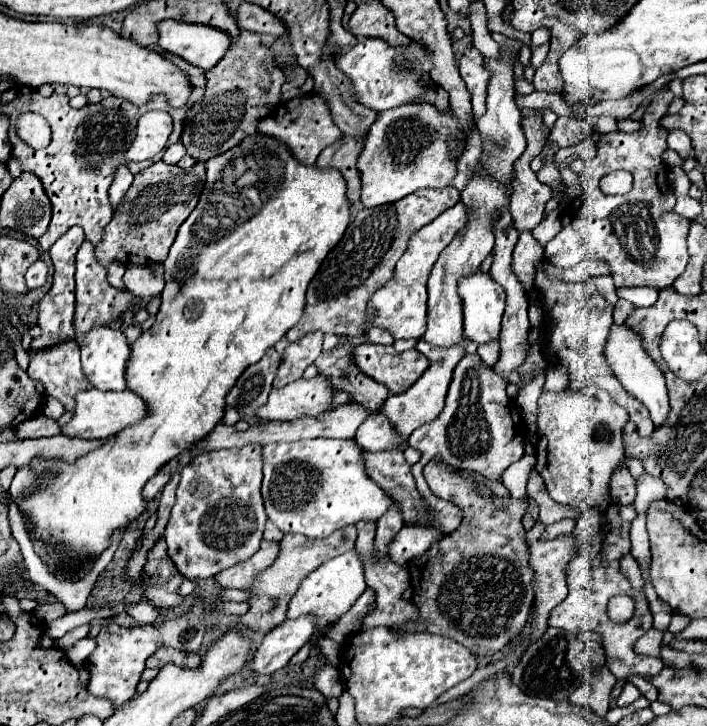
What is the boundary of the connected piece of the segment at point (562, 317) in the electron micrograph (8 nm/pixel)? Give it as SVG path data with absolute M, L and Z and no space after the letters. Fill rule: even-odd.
M543 263L535 267L535 285L541 291L541 307L547 315L545 325L545 353L555 365L563 365L569 375L569 389L579 391L587 385L595 385L599 389L609 391L609 395L627 409L629 419L637 425L639 437L651 437L655 431L651 417L643 405L635 397L631 397L619 379L613 375L611 367L605 359L605 341L609 337L609 329L613 325L613 307L605 301L605 297L589 283L567 283L563 279L551 279L545 271Z

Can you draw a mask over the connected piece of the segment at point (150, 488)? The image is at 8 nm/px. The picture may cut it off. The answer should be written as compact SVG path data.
M169 472L158 473L151 477L142 490L145 501L149 503L154 500L157 493L164 488L170 479L171 473Z

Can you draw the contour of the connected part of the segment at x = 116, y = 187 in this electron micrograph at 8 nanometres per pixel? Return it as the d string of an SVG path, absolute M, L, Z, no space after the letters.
M125 164L120 165L117 173L115 173L113 185L111 185L111 207L113 207L113 209L121 203L121 199L123 199L125 193L129 191L131 183L133 183L133 175L129 173L129 169L127 169Z

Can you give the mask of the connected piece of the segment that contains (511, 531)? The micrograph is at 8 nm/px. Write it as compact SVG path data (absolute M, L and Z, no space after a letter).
M431 461L425 465L425 477L435 495L455 503L463 509L463 523L449 535L445 535L439 543L435 543L425 555L413 559L407 569L411 573L413 587L413 603L421 611L421 619L415 623L397 625L405 631L429 631L443 637L451 637L469 651L479 657L489 657L501 651L513 637L517 637L529 617L529 609L535 597L533 591L533 569L529 565L529 543L527 531L521 525L523 515L527 513L529 501L499 497L499 495L483 495L473 489L471 475L461 475L459 469L451 469L443 465L443 461Z

